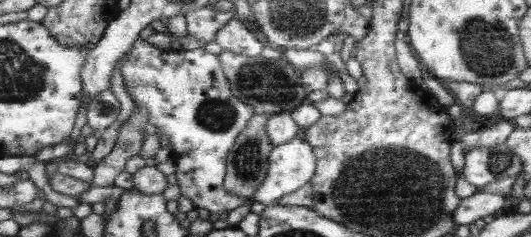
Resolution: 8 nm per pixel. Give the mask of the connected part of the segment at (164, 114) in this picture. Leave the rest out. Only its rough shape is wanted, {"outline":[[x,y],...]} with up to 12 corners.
{"outline":[[140,38],[122,68],[148,135],[167,135],[182,194],[210,219],[256,117],[220,54]]}

